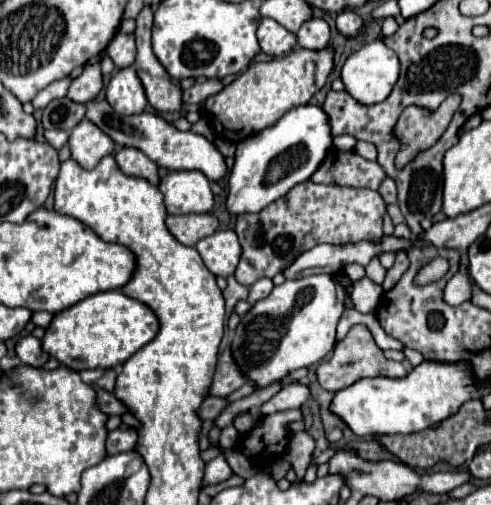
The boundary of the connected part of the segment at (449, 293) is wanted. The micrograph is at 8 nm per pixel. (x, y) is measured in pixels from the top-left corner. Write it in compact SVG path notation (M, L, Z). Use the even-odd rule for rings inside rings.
M464 250L460 252L460 266L458 268L460 270L448 280L448 284L444 288L444 300L450 306L458 306L458 304L472 298L472 284L468 278L468 256Z

